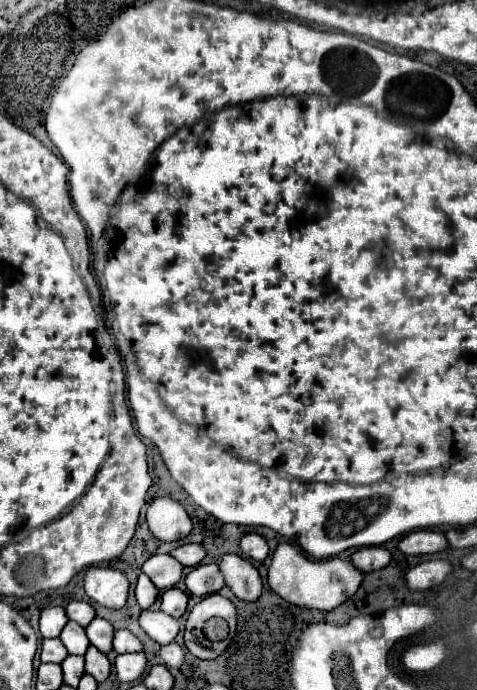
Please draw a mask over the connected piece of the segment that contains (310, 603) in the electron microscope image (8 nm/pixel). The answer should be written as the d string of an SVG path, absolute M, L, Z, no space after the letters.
M280 543L272 555L272 563L268 569L268 585L270 589L280 595L284 601L296 607L308 607L316 611L332 611L342 605L348 597L352 597L362 583L362 573L344 559L326 559L314 561L308 559L298 547L290 543Z

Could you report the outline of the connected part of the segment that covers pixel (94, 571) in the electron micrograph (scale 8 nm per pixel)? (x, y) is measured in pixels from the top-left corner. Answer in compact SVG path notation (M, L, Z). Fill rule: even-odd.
M90 567L84 575L86 595L110 609L122 609L128 597L128 579L122 571L110 567Z

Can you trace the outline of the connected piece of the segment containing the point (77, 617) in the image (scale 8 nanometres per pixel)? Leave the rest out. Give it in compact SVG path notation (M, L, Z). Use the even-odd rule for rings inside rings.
M72 601L66 605L66 615L76 621L78 625L86 627L94 617L96 617L96 611L92 609L90 603L84 603L84 601Z

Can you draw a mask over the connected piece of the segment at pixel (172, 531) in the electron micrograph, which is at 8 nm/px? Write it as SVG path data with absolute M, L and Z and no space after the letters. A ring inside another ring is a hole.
M170 497L154 499L148 507L146 521L158 541L178 541L192 531L192 521L188 513Z

